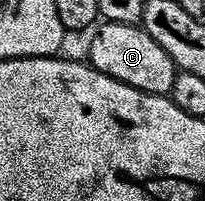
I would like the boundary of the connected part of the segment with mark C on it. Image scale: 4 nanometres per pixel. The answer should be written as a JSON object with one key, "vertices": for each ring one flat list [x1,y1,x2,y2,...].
{"vertices":[[106,21,99,24,93,33,94,38,90,41,90,57,88,56,88,64,92,68,145,93,170,94,172,83,180,70,172,63,172,55,168,55,168,51,164,51,164,47,160,47,160,43,152,39,152,35,144,32,141,24,125,25]]}

